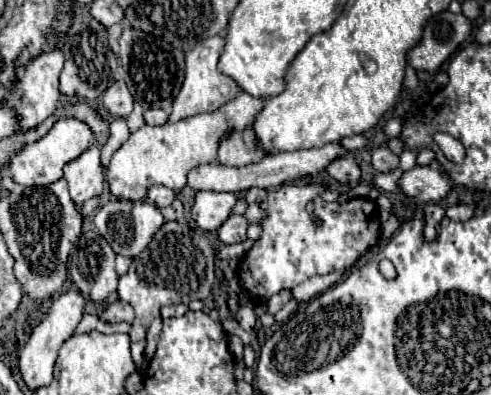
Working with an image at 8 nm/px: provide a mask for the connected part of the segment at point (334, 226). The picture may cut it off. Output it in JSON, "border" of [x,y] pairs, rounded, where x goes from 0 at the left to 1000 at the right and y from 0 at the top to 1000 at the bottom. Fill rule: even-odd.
{"border":[[[570,468],[562,478],[550,478],[546,499],[534,509],[534,524],[546,539],[546,554],[534,565],[534,600],[493,651],[493,666],[485,681],[493,722],[521,772],[542,767],[570,732],[599,732],[603,722],[627,711],[631,701],[664,696],[676,681],[713,676],[749,625],[770,615],[774,554],[770,554],[770,529],[766,529],[762,509],[737,499],[737,504],[717,504],[701,519],[664,514],[652,499],[656,484],[660,484],[660,473],[648,473],[648,468]],[[627,509],[640,509],[635,539],[623,534]]]}

